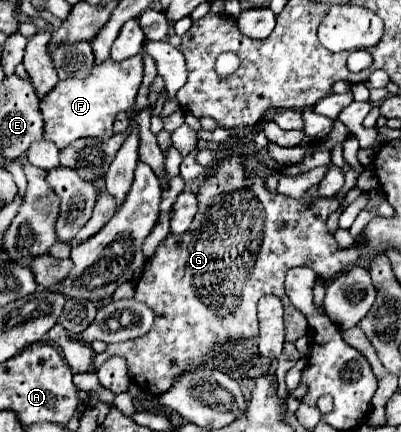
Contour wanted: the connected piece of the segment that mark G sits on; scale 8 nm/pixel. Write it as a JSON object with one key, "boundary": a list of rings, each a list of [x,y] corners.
{"boundary":[[[235,150],[229,158],[217,164],[213,176],[209,176],[199,194],[199,212],[193,220],[189,232],[185,234],[169,234],[165,242],[157,248],[157,252],[145,262],[143,274],[135,284],[135,298],[145,302],[155,312],[153,328],[141,338],[109,344],[105,352],[95,354],[95,368],[99,368],[111,356],[123,356],[127,360],[127,370],[133,382],[151,396],[161,396],[167,392],[179,374],[189,372],[197,366],[205,366],[207,362],[221,358],[233,344],[241,344],[245,340],[253,340],[259,336],[257,324],[257,300],[265,294],[279,296],[285,304],[285,340],[295,342],[305,336],[309,326],[301,312],[297,312],[289,298],[285,296],[285,274],[293,266],[307,266],[315,270],[325,280],[331,280],[347,266],[353,266],[359,258],[359,250],[355,246],[341,250],[335,238],[327,232],[325,220],[331,212],[337,210],[335,200],[325,200],[325,204],[309,204],[309,196],[305,200],[293,200],[289,196],[269,192],[265,188],[265,180],[259,176],[243,176],[241,152]]]}

